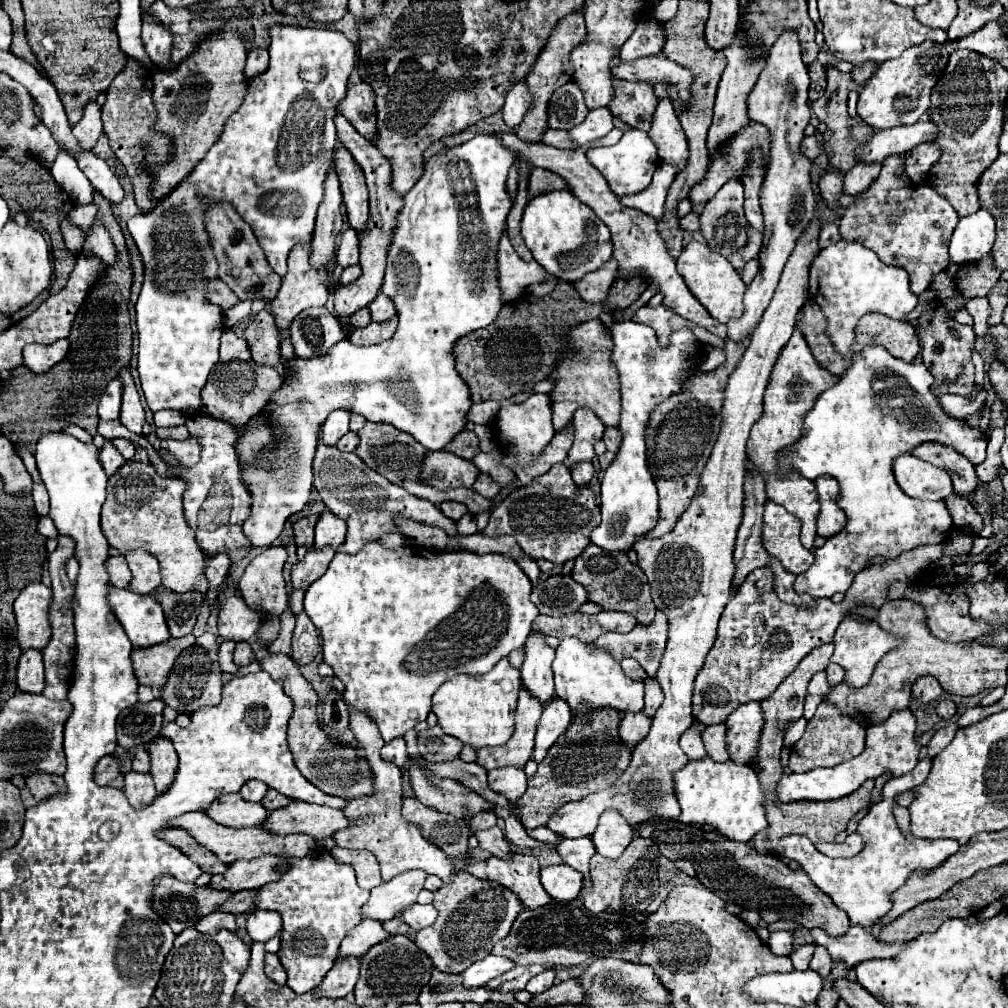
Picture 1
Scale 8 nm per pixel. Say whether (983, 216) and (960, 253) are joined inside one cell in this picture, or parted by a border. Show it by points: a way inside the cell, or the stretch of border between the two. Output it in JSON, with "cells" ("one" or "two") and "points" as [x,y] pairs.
{"cells":"one","points":[[959,251]]}

